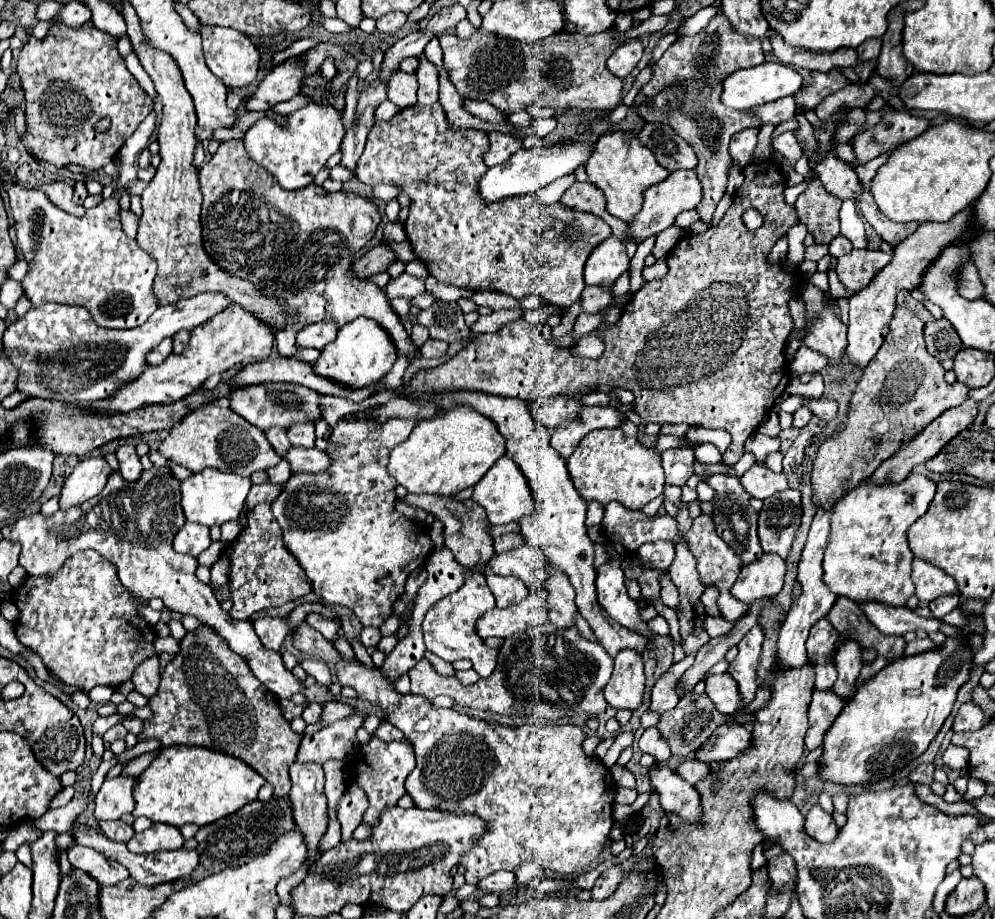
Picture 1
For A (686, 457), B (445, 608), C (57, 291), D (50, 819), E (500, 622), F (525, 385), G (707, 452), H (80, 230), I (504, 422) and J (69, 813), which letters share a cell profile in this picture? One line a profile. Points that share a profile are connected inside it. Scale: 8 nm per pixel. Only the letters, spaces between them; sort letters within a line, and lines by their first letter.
A
B
C H
D J
E
F
G
I

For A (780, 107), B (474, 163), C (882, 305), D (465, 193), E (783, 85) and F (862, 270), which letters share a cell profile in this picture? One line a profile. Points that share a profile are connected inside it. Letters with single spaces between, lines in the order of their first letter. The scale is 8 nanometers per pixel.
A
B D
C
E
F

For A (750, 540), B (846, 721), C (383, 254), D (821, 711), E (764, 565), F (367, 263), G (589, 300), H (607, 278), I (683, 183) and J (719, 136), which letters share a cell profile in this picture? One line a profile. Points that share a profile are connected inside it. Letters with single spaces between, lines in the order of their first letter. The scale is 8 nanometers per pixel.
A
B
C F
D
E
G
H
I
J

